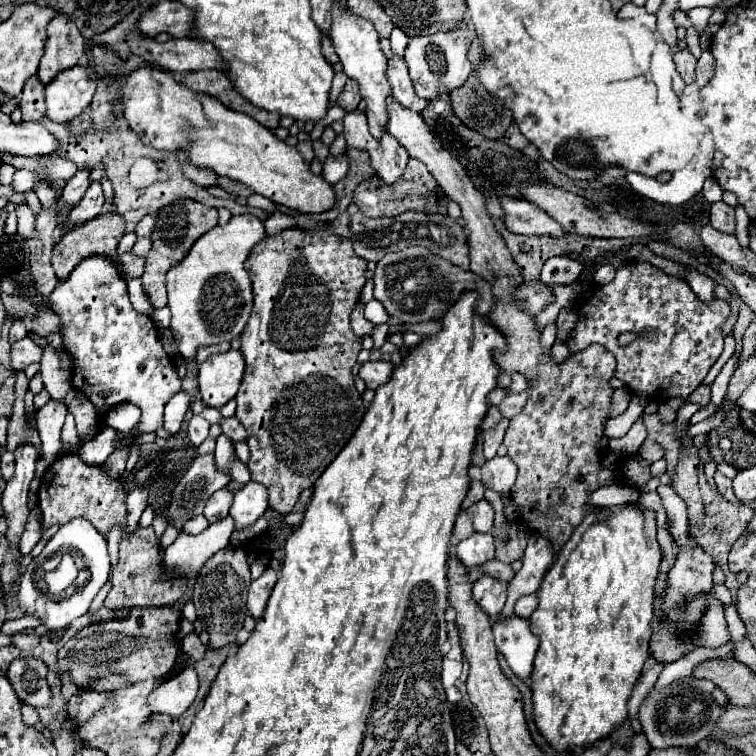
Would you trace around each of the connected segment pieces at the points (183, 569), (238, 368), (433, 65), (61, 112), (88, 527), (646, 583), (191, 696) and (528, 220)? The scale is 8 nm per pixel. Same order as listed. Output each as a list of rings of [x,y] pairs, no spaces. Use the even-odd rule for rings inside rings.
[[[229,516],[209,524],[197,536],[181,530],[177,540],[163,550],[163,572],[167,576],[185,576],[185,578],[195,576],[199,568],[217,550],[229,544],[231,534],[233,534],[233,520]]]
[[[235,348],[219,354],[211,354],[199,364],[199,390],[207,406],[221,408],[237,394],[245,372],[243,354]]]
[[[459,24],[453,30],[435,32],[431,36],[427,34],[419,38],[409,38],[409,44],[405,48],[405,62],[409,66],[409,74],[411,74],[411,80],[415,84],[415,92],[419,98],[435,100],[439,94],[451,92],[463,86],[467,76],[475,70],[473,64],[465,56],[471,38],[473,38],[473,28],[469,28],[467,24]]]
[[[73,66],[71,70],[63,70],[49,84],[45,84],[45,100],[47,100],[47,116],[53,122],[69,122],[79,116],[95,94],[97,82],[83,66]]]
[[[73,518],[57,530],[41,554],[25,568],[15,588],[15,602],[25,614],[37,616],[49,630],[67,628],[87,612],[91,600],[109,578],[109,566],[105,538],[85,518]]]
[[[623,504],[611,512],[603,510],[605,508],[595,508],[585,514],[583,522],[559,550],[555,564],[547,570],[539,590],[535,592],[539,604],[529,618],[531,632],[539,638],[539,650],[531,674],[533,714],[537,728],[557,750],[589,746],[595,740],[609,736],[627,718],[625,704],[649,656],[653,594],[663,560],[661,546],[655,538],[655,512],[637,504]]]
[[[185,666],[179,674],[161,682],[147,698],[153,712],[163,712],[169,716],[181,716],[197,696],[197,672],[193,666]]]
[[[503,196],[499,198],[499,204],[503,208],[505,228],[513,234],[551,234],[555,238],[565,234],[555,220],[523,198]]]

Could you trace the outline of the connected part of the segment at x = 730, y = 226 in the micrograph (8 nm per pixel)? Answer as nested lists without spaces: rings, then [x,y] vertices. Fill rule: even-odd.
[[[713,202],[711,204],[711,226],[719,232],[725,232],[725,234],[733,234],[735,232],[735,214],[733,214],[733,208],[727,206],[725,202]]]

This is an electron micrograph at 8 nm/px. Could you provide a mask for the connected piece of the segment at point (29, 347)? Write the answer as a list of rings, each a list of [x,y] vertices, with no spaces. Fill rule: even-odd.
[[[29,336],[21,338],[19,342],[11,344],[11,360],[9,360],[11,370],[13,372],[25,370],[29,364],[39,362],[41,354],[43,354],[43,348],[39,344],[35,344]]]

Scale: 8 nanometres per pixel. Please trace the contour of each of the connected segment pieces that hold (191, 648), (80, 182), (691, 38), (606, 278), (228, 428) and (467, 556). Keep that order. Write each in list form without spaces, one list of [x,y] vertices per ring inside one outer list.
[[[187,634],[183,640],[181,640],[181,650],[189,656],[189,658],[193,658],[193,660],[199,660],[199,658],[203,658],[203,654],[205,654],[205,646],[201,644],[201,640],[199,640],[199,636],[197,634]]]
[[[85,168],[79,170],[79,172],[65,184],[65,188],[63,188],[63,192],[61,192],[61,202],[63,202],[63,206],[75,206],[75,204],[83,198],[83,194],[85,194],[89,182],[91,182],[89,170],[85,170]]]
[[[687,28],[685,42],[687,42],[689,52],[693,52],[693,56],[695,56],[695,58],[699,58],[699,56],[701,56],[701,48],[699,48],[699,34],[695,32],[695,28]]]
[[[608,263],[602,264],[596,270],[593,277],[594,278],[593,281],[597,285],[603,285],[613,280],[613,278],[615,277],[615,274],[616,274],[615,268],[612,265]]]
[[[221,418],[219,426],[221,426],[223,434],[229,436],[233,442],[237,442],[237,440],[247,440],[247,432],[245,432],[245,428],[241,426],[241,422],[239,422],[237,418]]]
[[[473,534],[471,538],[459,542],[455,546],[457,558],[465,568],[479,566],[493,558],[495,554],[495,540],[491,534]]]

